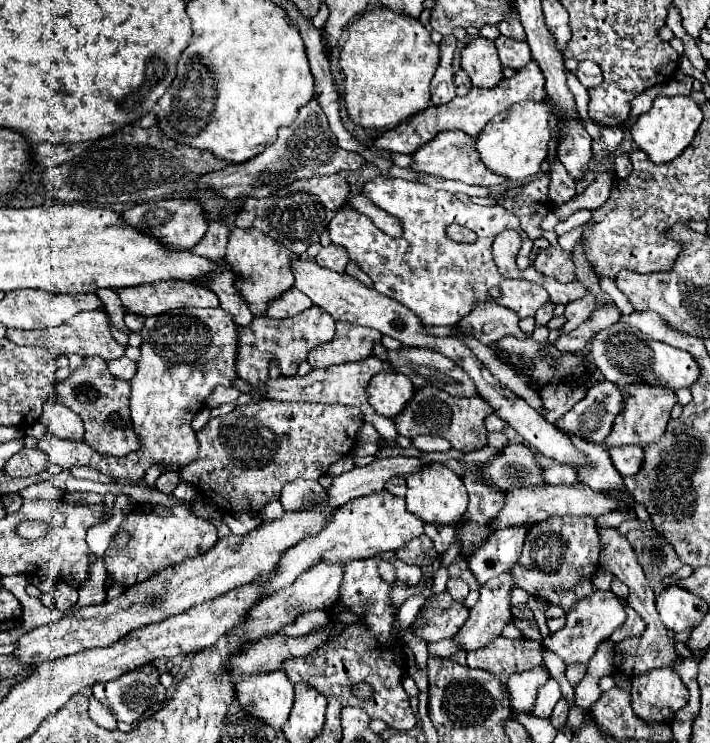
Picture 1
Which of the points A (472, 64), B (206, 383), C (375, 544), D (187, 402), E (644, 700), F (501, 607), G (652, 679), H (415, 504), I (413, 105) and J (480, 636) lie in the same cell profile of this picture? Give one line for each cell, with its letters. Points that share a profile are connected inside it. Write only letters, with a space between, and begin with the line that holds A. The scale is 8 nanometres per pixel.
A
B D
C
E G
F J
H
I

